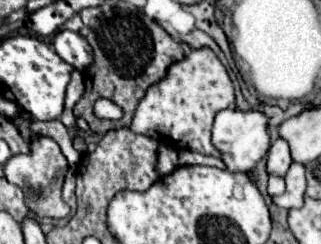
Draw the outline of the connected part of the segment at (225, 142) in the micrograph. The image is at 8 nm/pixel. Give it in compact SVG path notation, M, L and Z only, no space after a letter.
M222 109L214 119L212 129L212 143L222 153L222 161L226 163L228 171L242 171L248 173L254 165L268 153L270 135L268 135L268 115L262 111L240 111L240 109Z

